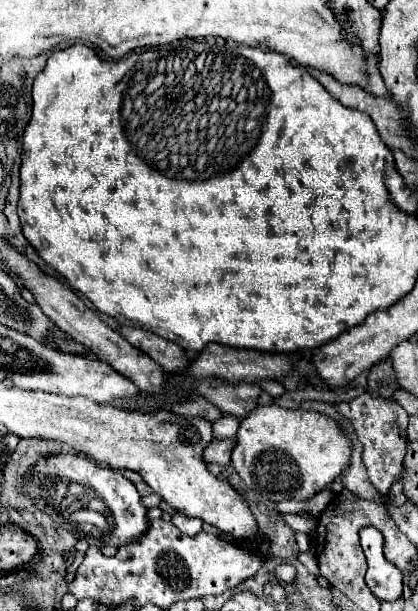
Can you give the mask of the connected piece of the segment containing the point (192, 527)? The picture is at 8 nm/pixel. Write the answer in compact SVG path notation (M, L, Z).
M181 512L173 514L173 516L171 516L171 522L173 522L183 534L187 534L187 536L199 534L199 532L201 532L201 524L203 524L199 518L189 518L189 516L181 514Z

